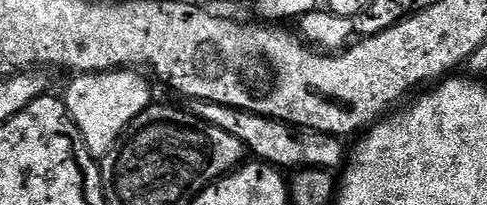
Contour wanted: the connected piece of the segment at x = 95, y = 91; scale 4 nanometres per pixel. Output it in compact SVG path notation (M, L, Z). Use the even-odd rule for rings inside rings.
M130 68L110 73L82 73L71 78L68 94L63 94L62 100L93 157L103 159L115 147L128 124L153 104L154 97L143 75L143 72Z

